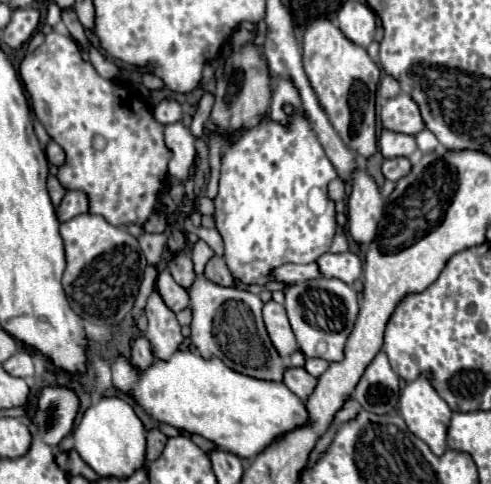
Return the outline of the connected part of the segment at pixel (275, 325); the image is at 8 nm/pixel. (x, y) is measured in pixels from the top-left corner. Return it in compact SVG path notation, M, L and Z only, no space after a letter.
M269 301L263 307L263 319L265 319L265 327L267 333L275 345L275 349L279 351L281 357L289 357L291 353L297 351L297 343L295 343L295 335L287 323L287 313L285 307Z

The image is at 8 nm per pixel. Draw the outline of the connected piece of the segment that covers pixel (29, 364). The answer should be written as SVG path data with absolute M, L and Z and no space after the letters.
M17 351L15 355L11 355L11 359L7 359L7 363L3 363L3 369L13 377L31 377L35 373L33 359L27 351Z

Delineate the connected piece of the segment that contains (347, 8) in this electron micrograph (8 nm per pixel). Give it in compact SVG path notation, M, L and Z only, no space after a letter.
M347 1L339 9L337 21L341 33L349 41L361 47L369 47L375 35L375 13L369 5L365 5L363 1Z

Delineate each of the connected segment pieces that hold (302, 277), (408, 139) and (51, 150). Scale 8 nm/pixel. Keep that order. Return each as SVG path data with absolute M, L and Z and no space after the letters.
M287 263L287 265L277 267L275 271L271 271L271 275L277 283L285 283L285 285L293 285L293 283L299 283L299 281L309 281L309 279L321 277L315 263L309 263L309 265Z
M383 129L381 137L379 137L379 149L387 159L395 159L395 157L409 157L415 149L415 137L411 135L403 135L403 133L393 133Z
M49 141L47 143L47 147L45 147L45 153L47 153L47 159L49 159L49 163L53 163L53 165L63 165L65 163L65 153L63 153L63 149L55 143L55 141Z

